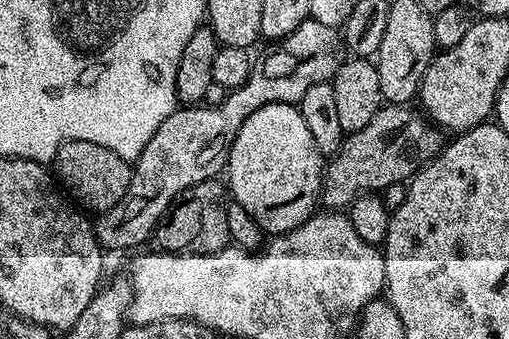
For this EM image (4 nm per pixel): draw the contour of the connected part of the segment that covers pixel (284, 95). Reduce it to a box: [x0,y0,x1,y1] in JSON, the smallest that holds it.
[93,18,341,252]

